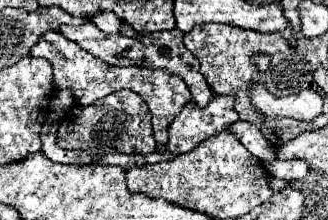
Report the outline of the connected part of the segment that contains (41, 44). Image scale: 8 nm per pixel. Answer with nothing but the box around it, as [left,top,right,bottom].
[31,32,191,148]

